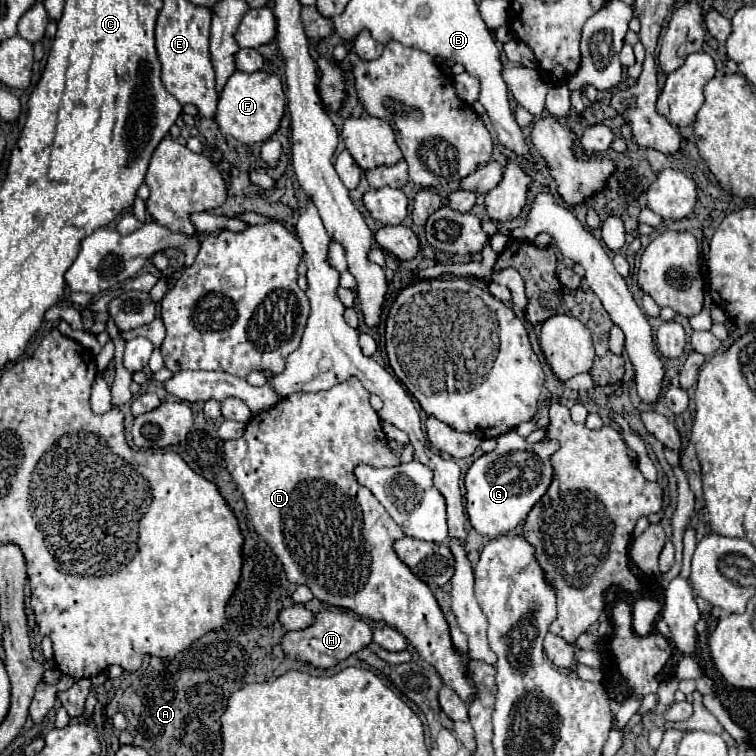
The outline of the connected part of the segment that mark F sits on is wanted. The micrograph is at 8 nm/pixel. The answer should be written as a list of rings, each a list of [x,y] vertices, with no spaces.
[[[264,70],[252,74],[234,72],[220,94],[214,120],[222,134],[234,136],[244,144],[256,144],[256,142],[266,142],[272,134],[280,130],[284,108],[286,108],[286,94],[282,80],[276,74]]]

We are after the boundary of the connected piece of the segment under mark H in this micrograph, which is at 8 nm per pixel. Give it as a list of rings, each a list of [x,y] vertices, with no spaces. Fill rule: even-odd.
[[[318,612],[316,620],[310,628],[286,632],[282,640],[282,648],[290,658],[298,658],[302,662],[310,662],[316,668],[332,668],[338,662],[346,660],[350,654],[360,652],[372,642],[372,628],[360,618],[348,618],[346,612]]]

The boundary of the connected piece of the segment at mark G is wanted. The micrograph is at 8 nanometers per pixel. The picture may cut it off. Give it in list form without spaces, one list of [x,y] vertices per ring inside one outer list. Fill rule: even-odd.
[[[516,430],[498,436],[498,446],[492,452],[482,454],[466,472],[466,512],[472,528],[482,536],[492,536],[492,538],[512,532],[528,516],[528,512],[534,508],[534,504],[544,496],[546,488],[550,486],[554,476],[550,456],[556,450],[558,450],[558,440],[542,440],[530,444],[520,434],[516,434]]]

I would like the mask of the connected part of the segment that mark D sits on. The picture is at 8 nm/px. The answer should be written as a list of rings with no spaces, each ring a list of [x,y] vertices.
[[[346,380],[342,386],[334,386],[330,390],[324,390],[324,392],[294,392],[290,396],[286,396],[282,402],[278,402],[274,408],[262,412],[262,414],[256,414],[246,430],[244,430],[244,436],[238,438],[238,440],[228,440],[224,444],[224,458],[226,458],[226,466],[232,474],[232,478],[236,480],[238,484],[238,490],[242,492],[244,500],[246,500],[246,508],[248,508],[248,514],[252,518],[252,524],[254,524],[254,530],[268,542],[268,546],[272,548],[272,552],[282,560],[284,564],[284,572],[286,572],[286,578],[294,584],[306,584],[314,596],[322,602],[328,602],[332,606],[340,606],[340,608],[348,608],[352,612],[356,612],[358,616],[362,618],[370,618],[370,620],[376,620],[376,622],[386,622],[388,626],[392,628],[398,628],[398,632],[402,632],[402,636],[418,650],[418,654],[430,662],[440,678],[444,680],[446,686],[450,686],[466,704],[470,704],[474,700],[474,696],[478,696],[478,688],[468,672],[468,656],[466,654],[460,654],[456,648],[454,648],[454,642],[450,638],[450,628],[448,628],[448,622],[432,594],[432,590],[428,588],[428,584],[422,584],[422,580],[418,580],[410,568],[406,568],[406,564],[402,564],[402,560],[398,560],[398,554],[394,552],[394,542],[400,540],[404,536],[402,528],[388,516],[388,512],[384,510],[384,506],[374,498],[374,494],[368,490],[368,488],[362,488],[352,470],[356,464],[360,462],[366,462],[368,466],[374,466],[374,468],[384,468],[384,466],[398,466],[400,458],[396,454],[392,454],[392,450],[388,448],[388,442],[386,442],[386,436],[382,432],[382,426],[380,426],[380,418],[376,414],[376,410],[370,406],[368,402],[370,398],[370,392],[366,392],[364,386],[358,384],[358,380]]]

